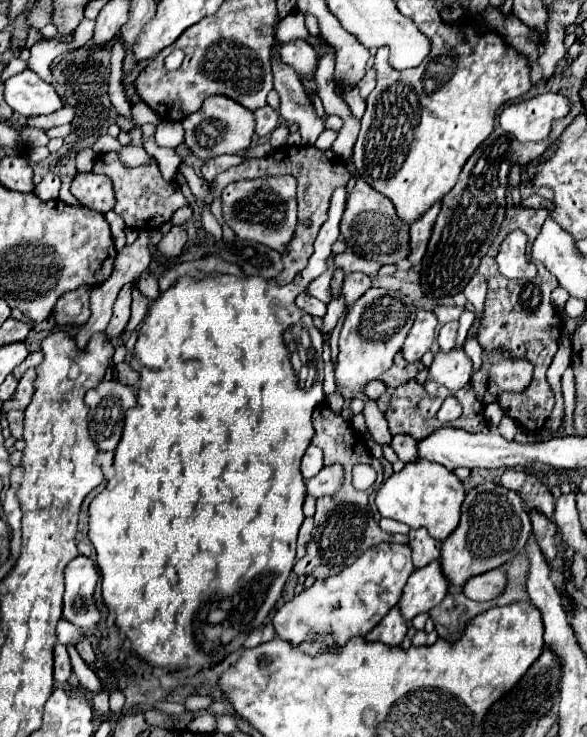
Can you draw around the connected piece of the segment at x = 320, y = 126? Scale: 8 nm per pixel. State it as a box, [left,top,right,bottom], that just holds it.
[271,60,325,146]

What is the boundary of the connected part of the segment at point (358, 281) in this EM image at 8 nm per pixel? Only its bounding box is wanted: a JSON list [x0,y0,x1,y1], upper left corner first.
[343,272,371,306]

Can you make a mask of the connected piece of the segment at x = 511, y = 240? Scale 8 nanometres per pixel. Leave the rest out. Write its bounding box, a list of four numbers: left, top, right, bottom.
[497,230,537,281]

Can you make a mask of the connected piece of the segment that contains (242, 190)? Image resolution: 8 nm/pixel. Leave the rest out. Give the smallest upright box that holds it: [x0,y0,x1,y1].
[223,174,297,252]

